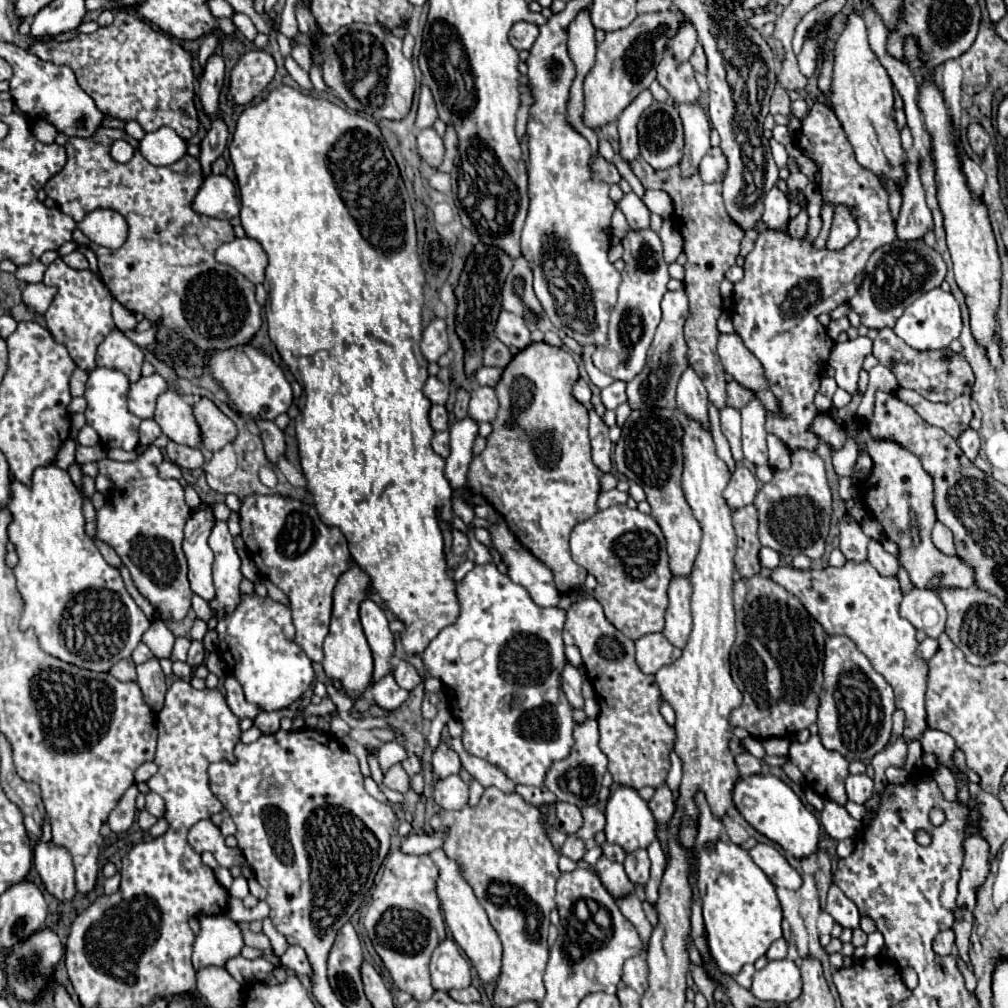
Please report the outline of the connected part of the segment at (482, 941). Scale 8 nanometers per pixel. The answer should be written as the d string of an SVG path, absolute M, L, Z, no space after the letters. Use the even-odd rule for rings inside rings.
M443 848L433 850L429 856L437 864L437 868L439 868L437 896L441 900L441 908L443 908L443 914L445 914L447 928L451 930L455 942L463 948L463 952L467 954L467 958L473 962L479 978L483 982L495 984L497 976L501 974L501 954L503 954L503 948L501 948L501 940L499 940L495 928L491 926L489 918L485 914L485 908L481 908L481 904L477 902L477 898L473 894L473 888L461 876L461 870L459 870L457 862L449 860L445 856Z

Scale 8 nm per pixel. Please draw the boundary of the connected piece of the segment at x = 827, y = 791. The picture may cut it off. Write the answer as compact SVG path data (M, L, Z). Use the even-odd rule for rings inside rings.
M811 736L805 744L791 744L789 760L803 772L809 786L821 798L845 806L845 776L849 776L849 762L839 752L825 750L819 736Z

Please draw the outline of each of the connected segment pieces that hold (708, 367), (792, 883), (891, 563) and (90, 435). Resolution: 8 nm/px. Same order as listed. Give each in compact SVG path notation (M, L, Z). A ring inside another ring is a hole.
M641 156L629 162L633 174L639 178L645 188L661 188L667 192L673 200L673 224L683 236L683 252L687 256L685 262L685 292L689 298L689 318L685 322L685 340L689 346L689 364L697 372L697 376L703 380L709 400L715 408L727 406L727 390L725 390L725 370L717 356L717 320L723 314L723 300L719 296L719 284L725 276L725 272L735 264L739 256L739 242L745 236L737 224L733 224L733 218L725 212L723 198L721 198L721 184L705 184L695 172L693 176L685 178L681 176L679 164L665 170L655 170Z
M757 844L755 848L749 850L749 854L751 854L753 862L767 874L767 878L775 886L783 886L787 890L801 888L803 880L801 880L799 872L773 846L769 846L769 844Z
M877 540L869 542L869 562L875 566L875 570L881 576L897 576L897 570L899 570L897 558L893 554L885 552L881 542L877 542Z
M85 424L85 426L79 430L77 442L79 442L81 446L97 446L97 444L99 444L99 436L97 436L97 432L95 432L89 424Z

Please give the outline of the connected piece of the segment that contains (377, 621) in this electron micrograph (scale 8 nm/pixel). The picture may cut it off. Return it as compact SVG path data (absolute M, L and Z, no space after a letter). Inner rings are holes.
M365 600L361 604L361 624L375 660L375 670L371 678L371 684L375 684L377 680L393 672L391 658L395 652L395 638L393 632L389 630L385 612L373 600Z

